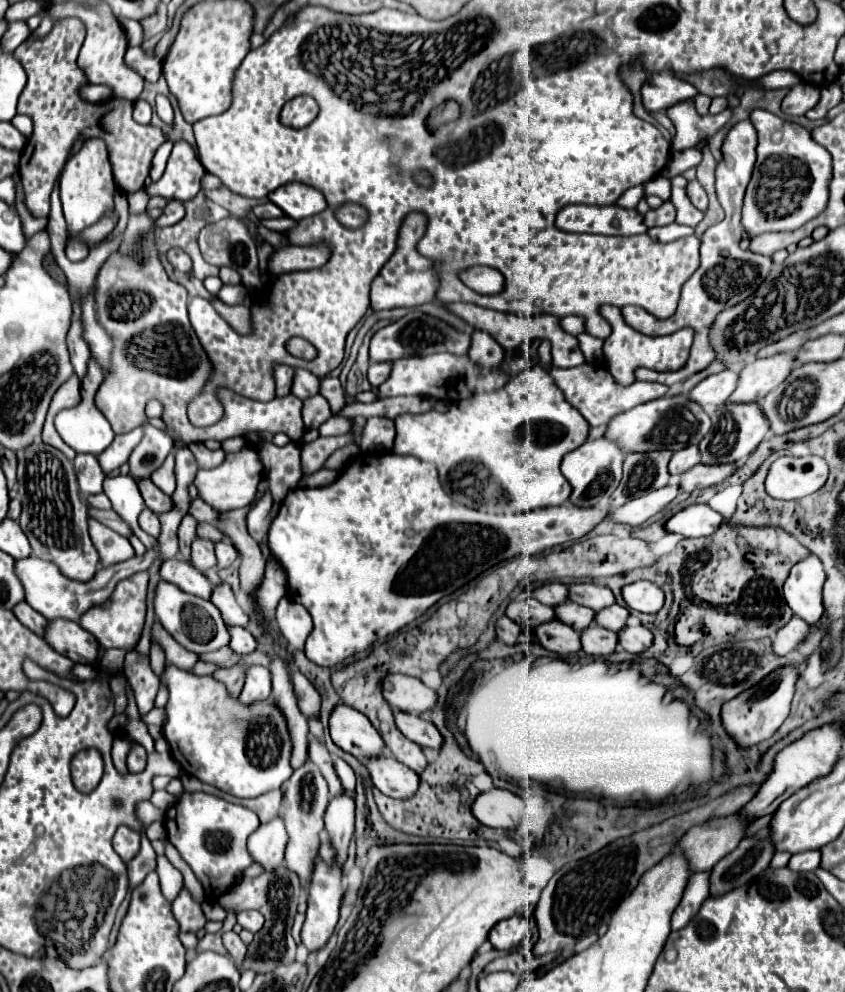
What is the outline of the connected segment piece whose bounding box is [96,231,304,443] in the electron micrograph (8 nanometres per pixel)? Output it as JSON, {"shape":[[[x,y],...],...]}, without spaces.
{"shape":[[[152,231],[146,237],[146,245],[150,253],[148,265],[136,265],[130,257],[114,253],[96,277],[96,313],[100,315],[104,329],[114,339],[114,369],[96,393],[96,407],[112,423],[114,431],[120,435],[140,427],[146,401],[158,399],[164,403],[162,419],[168,425],[168,435],[174,439],[178,437],[184,443],[204,443],[208,439],[226,441],[230,437],[244,437],[252,431],[282,431],[292,441],[300,441],[304,435],[300,417],[302,401],[292,393],[268,403],[242,399],[242,415],[224,415],[212,427],[194,427],[190,423],[188,403],[202,393],[214,365],[188,321],[188,291],[168,279],[154,249]]]}

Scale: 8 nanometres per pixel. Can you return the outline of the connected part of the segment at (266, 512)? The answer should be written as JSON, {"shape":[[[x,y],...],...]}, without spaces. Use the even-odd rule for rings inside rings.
{"shape":[[[266,491],[246,515],[248,533],[258,543],[262,543],[266,539],[266,531],[268,531],[268,525],[270,525],[270,509],[272,509],[272,495],[270,495],[270,491]]]}

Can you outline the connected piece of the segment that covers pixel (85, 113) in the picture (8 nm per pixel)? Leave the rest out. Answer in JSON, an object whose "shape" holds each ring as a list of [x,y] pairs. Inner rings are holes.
{"shape":[[[58,21],[48,35],[28,37],[16,49],[16,59],[22,63],[28,75],[28,83],[20,95],[18,109],[34,121],[34,133],[28,139],[20,157],[24,203],[34,217],[50,215],[52,189],[78,139],[88,141],[100,137],[106,143],[114,181],[118,189],[126,193],[134,193],[136,189],[144,187],[152,167],[152,157],[156,149],[164,143],[164,135],[158,127],[140,125],[132,119],[134,101],[108,99],[104,103],[88,103],[80,97],[80,89],[88,85],[88,79],[76,61],[84,37],[84,31],[76,31],[76,27],[64,27],[64,21]],[[92,127],[96,129],[94,137],[90,137],[90,131],[94,131]]]}

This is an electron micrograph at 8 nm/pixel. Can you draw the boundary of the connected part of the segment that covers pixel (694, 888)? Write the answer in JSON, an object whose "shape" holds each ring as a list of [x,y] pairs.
{"shape":[[[696,873],[690,877],[682,901],[672,913],[672,931],[686,927],[706,899],[708,899],[708,873]]]}

